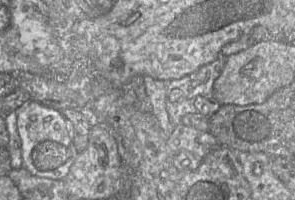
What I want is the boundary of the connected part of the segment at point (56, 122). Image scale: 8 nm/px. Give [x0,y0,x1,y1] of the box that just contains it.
[17,100,72,176]

